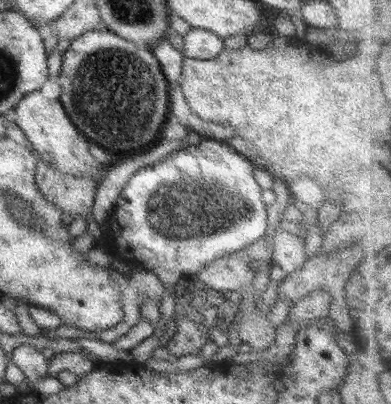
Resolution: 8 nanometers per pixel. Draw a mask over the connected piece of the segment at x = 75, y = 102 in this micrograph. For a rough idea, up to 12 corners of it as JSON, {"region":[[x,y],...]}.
{"region":[[106,28],[70,42],[57,100],[94,144],[152,146],[169,82]]}

